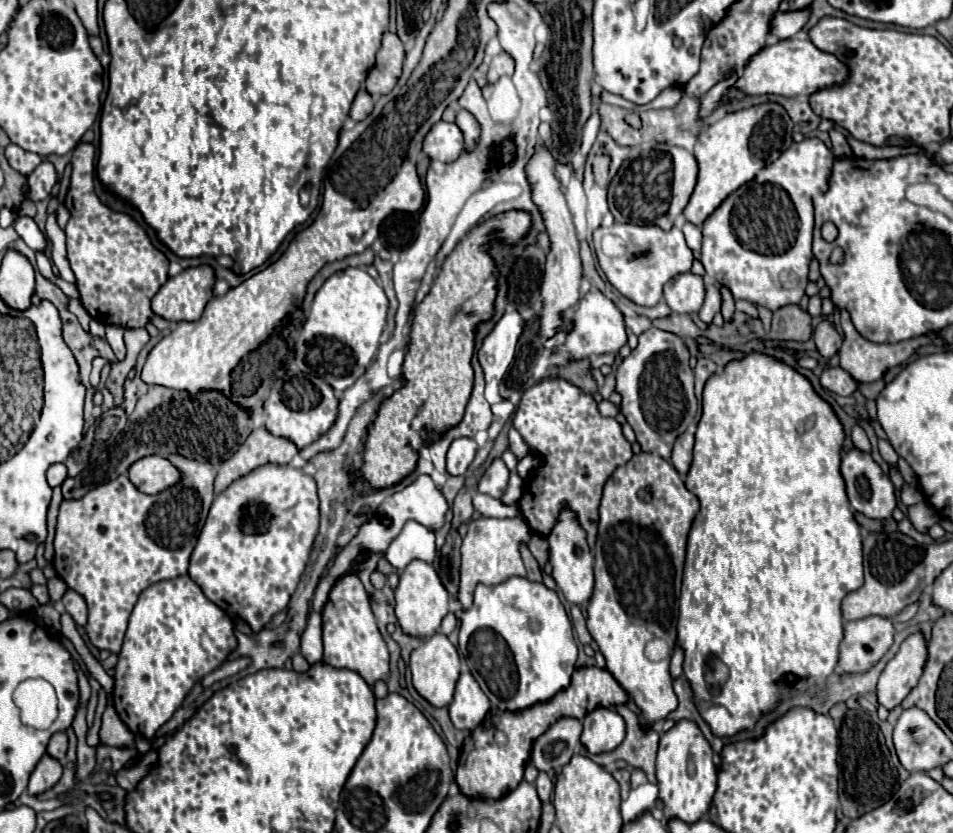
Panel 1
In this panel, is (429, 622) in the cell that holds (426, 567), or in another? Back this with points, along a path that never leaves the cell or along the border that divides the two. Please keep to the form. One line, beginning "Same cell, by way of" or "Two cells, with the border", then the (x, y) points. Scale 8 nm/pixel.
Same cell, by way of (432, 586)

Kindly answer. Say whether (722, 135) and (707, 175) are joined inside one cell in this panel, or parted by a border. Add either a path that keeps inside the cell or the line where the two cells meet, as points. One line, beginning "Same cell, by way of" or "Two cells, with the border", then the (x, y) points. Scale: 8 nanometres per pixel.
Same cell, by way of (720, 156)

